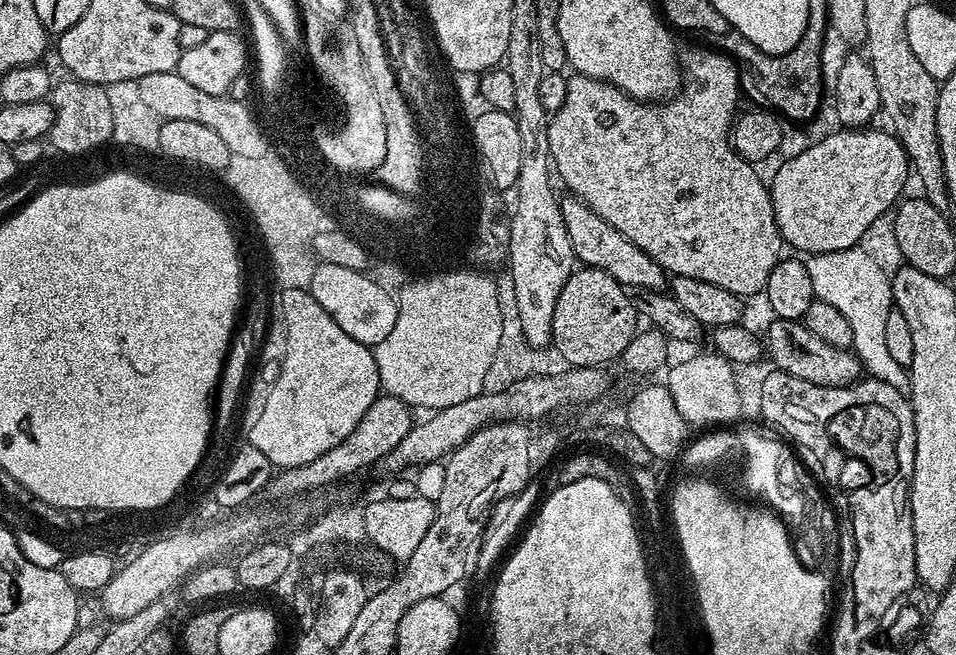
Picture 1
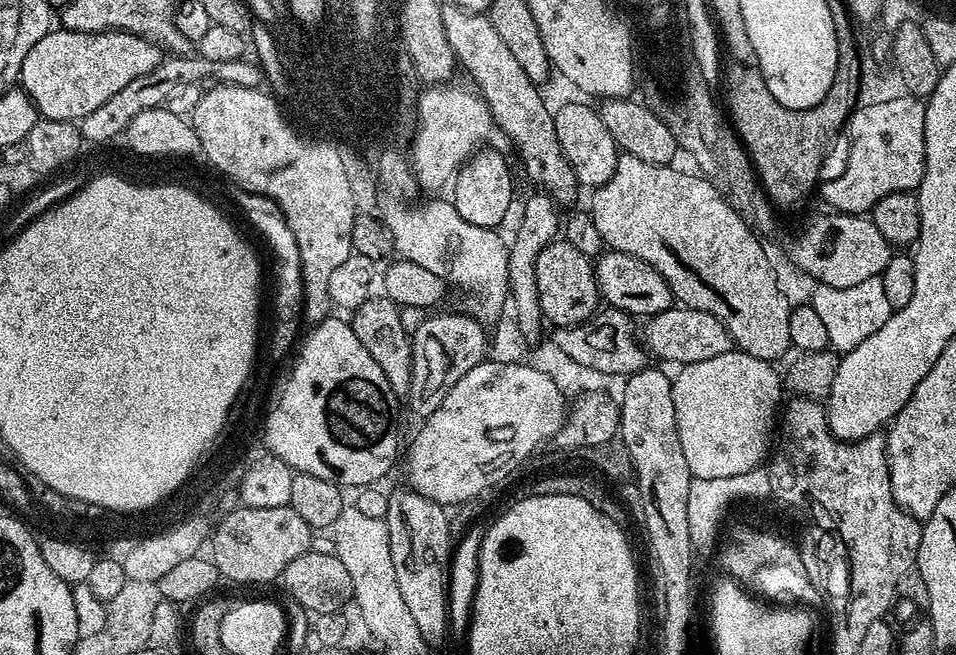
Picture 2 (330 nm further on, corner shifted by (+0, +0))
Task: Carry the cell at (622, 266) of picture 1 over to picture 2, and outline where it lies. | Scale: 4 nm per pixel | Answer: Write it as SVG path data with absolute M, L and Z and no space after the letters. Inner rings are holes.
M451 2L443 5L441 16L446 38L459 67L464 67L476 79L475 87L490 110L493 125L499 131L501 128L516 143L516 152L524 163L525 174L536 183L537 189L547 192L553 200L563 202L574 199L578 191L576 175L566 154L562 154L558 130L554 130L553 109L544 105L540 97L541 89L526 78L514 54L510 54L503 44L498 30L494 30L491 19L478 12L467 12Z

